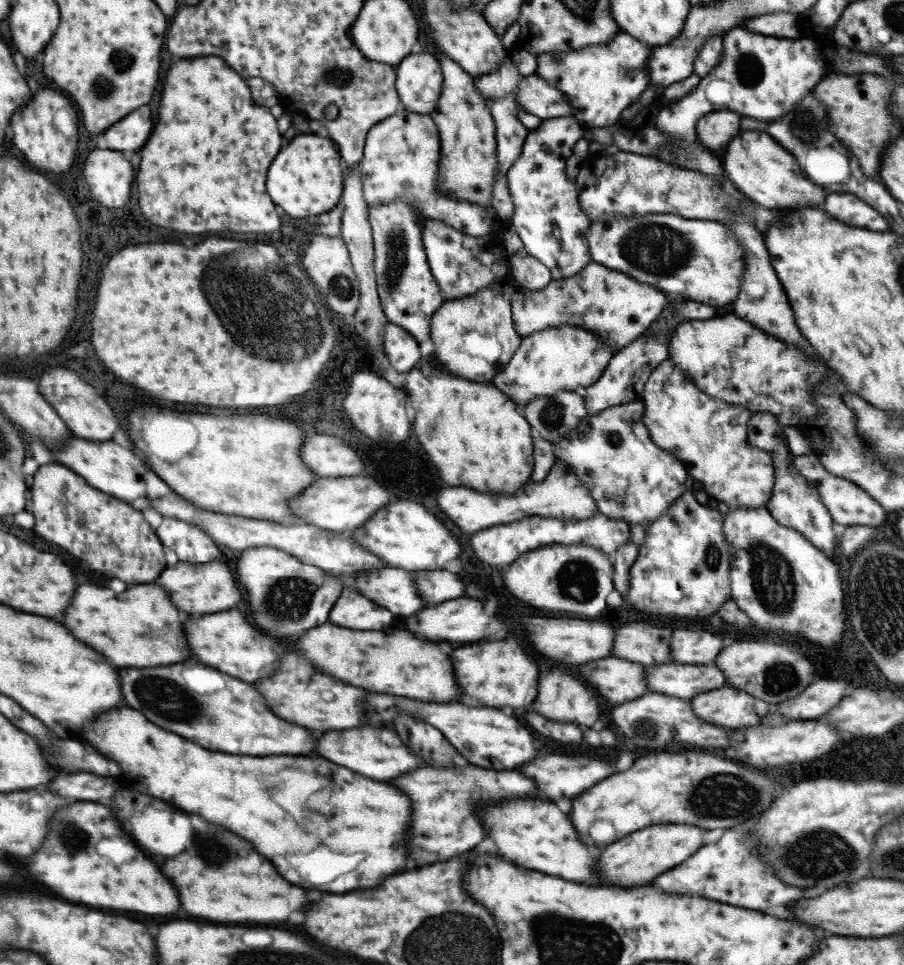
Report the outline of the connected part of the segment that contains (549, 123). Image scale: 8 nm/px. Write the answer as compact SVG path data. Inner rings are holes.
M573 117L542 119L524 138L519 156L506 174L507 188L514 206L509 218L521 240L524 254L534 256L550 270L553 280L576 275L591 262L586 232L590 222L580 209L578 190L573 180L565 177L565 160L583 135L584 127Z

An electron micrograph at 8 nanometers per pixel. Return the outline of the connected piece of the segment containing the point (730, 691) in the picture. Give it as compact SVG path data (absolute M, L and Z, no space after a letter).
M729 686L692 696L689 703L697 718L731 729L759 725L769 706L747 692Z

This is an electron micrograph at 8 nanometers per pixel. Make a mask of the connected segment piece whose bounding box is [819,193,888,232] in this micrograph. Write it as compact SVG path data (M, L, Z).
M827 194L823 206L819 207L825 214L853 228L879 230L879 232L888 228L888 221L884 219L884 216L853 194Z

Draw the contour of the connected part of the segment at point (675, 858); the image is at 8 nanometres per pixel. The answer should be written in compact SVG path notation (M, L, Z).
M657 824L643 830L637 830L633 834L623 836L621 840L609 844L599 852L597 856L597 872L601 872L603 882L607 884L623 884L623 886L641 886L651 882L655 876L663 874L665 870L681 864L685 858L689 858L699 846L701 836L705 830L685 824Z

